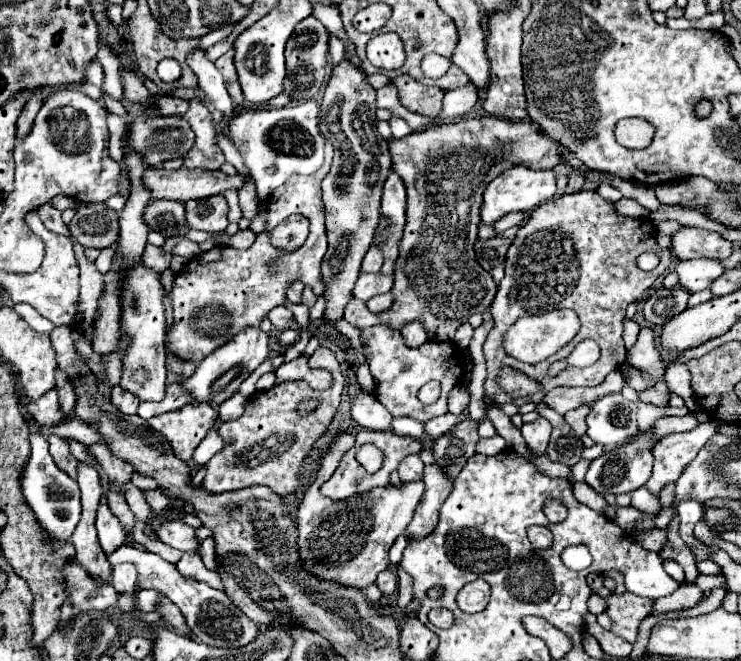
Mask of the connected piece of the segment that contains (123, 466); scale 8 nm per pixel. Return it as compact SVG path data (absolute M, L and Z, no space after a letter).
M92 444L88 446L91 455L98 460L98 464L104 468L104 472L108 474L110 482L114 482L114 486L118 486L122 490L122 494L126 492L126 484L132 482L132 464L116 458L110 454L110 450L104 444Z

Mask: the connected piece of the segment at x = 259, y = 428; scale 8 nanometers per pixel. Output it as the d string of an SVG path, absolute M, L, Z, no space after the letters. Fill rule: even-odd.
M318 346L316 352L310 356L310 368L326 368L334 376L334 384L326 392L316 392L306 388L304 380L288 380L276 384L268 392L256 392L248 398L244 414L234 420L218 426L218 434L224 440L224 448L212 456L212 460L206 464L206 478L202 486L216 494L216 492L226 492L226 490L238 490L238 488L248 488L254 484L268 486L276 494L294 494L300 490L302 482L298 480L302 462L306 456L310 456L314 442L328 430L338 404L340 404L340 394L344 388L344 378L340 364L336 356L324 348ZM314 398L318 406L310 412L300 416L298 404L302 400Z

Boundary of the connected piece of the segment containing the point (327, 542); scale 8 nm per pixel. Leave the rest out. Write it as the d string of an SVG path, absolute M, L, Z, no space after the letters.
M408 482L402 488L372 488L360 498L332 502L316 486L308 488L296 514L298 556L302 568L318 580L336 582L346 588L364 590L374 584L376 576L388 568L388 550L410 524L412 514L422 498L424 482Z

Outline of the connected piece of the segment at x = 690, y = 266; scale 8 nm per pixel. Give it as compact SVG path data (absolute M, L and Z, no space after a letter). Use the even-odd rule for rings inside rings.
M680 260L674 268L678 282L688 292L698 292L710 288L710 284L724 274L724 266L716 260Z

